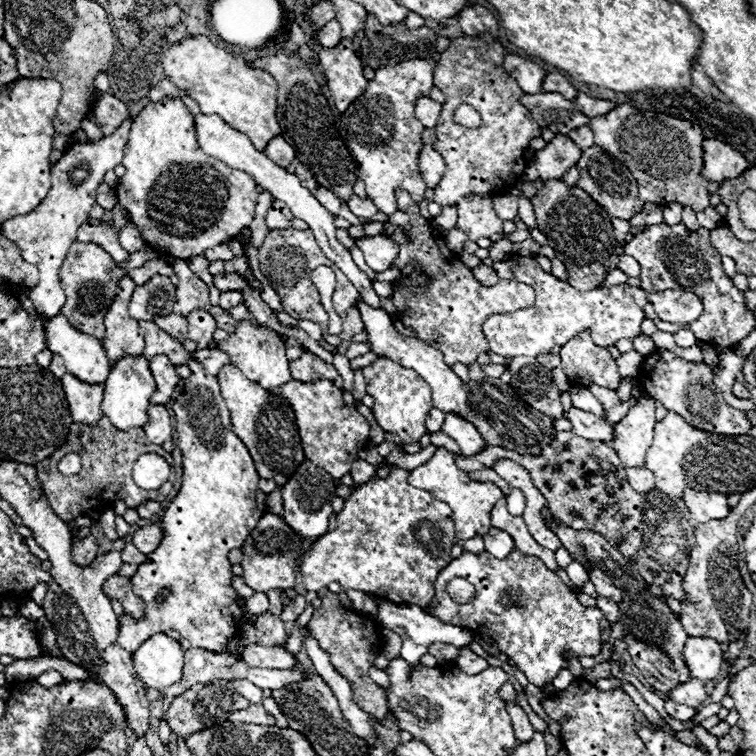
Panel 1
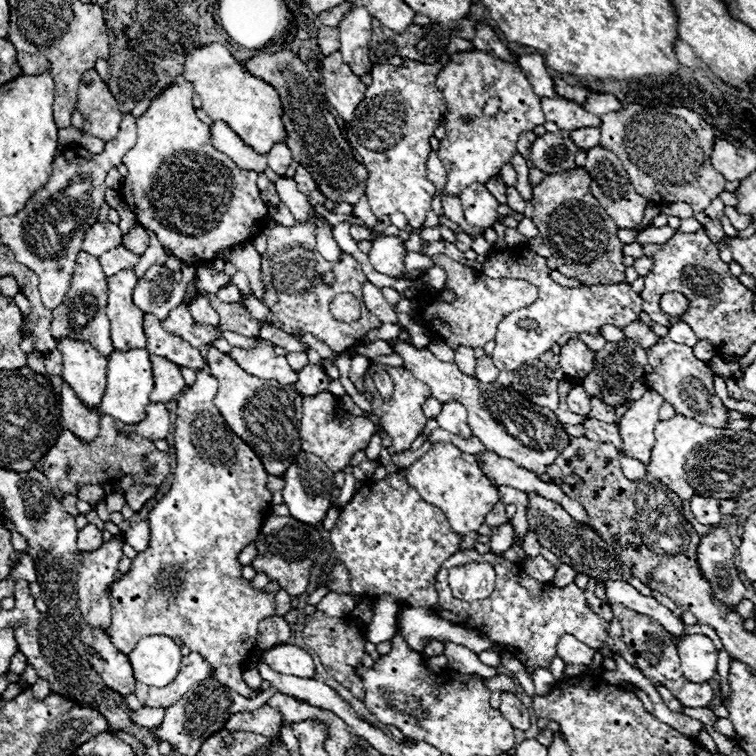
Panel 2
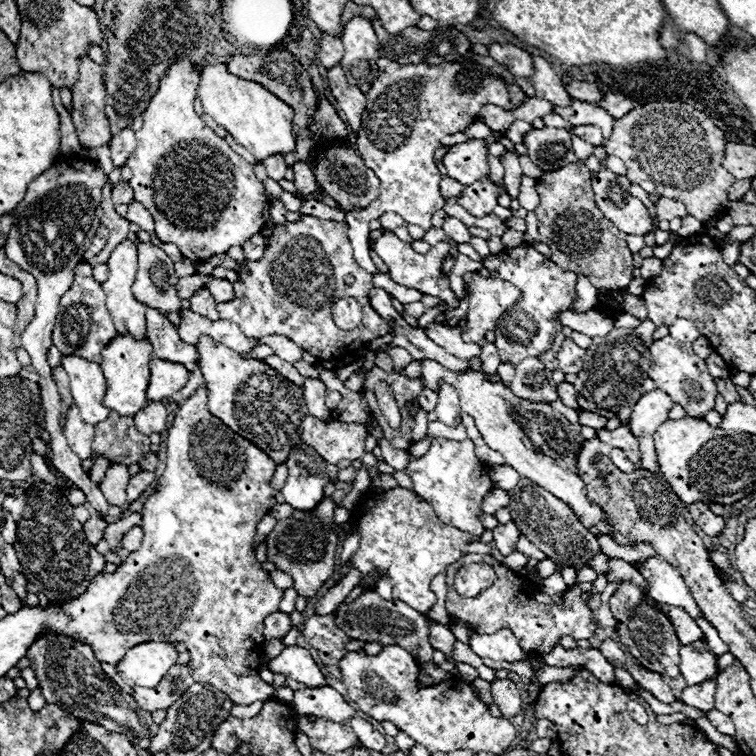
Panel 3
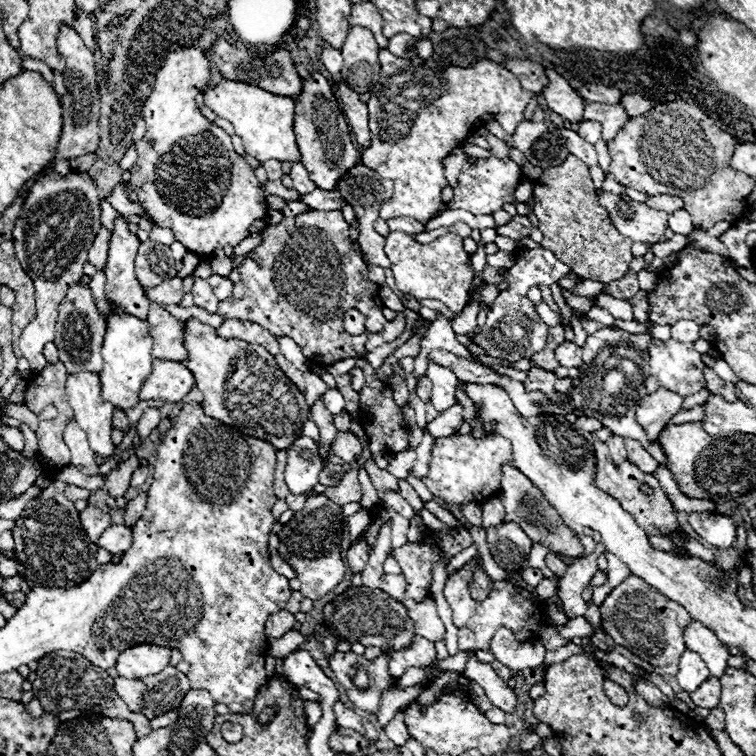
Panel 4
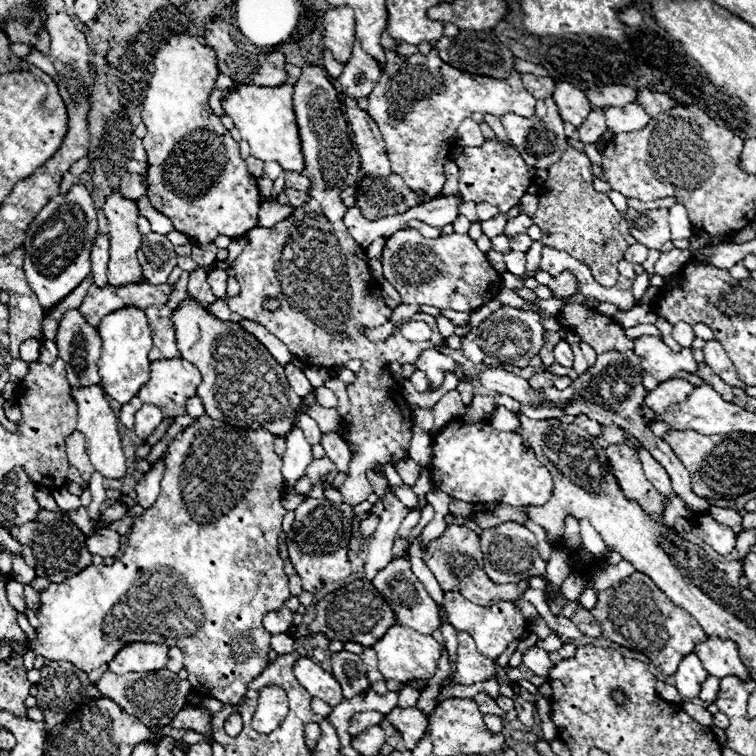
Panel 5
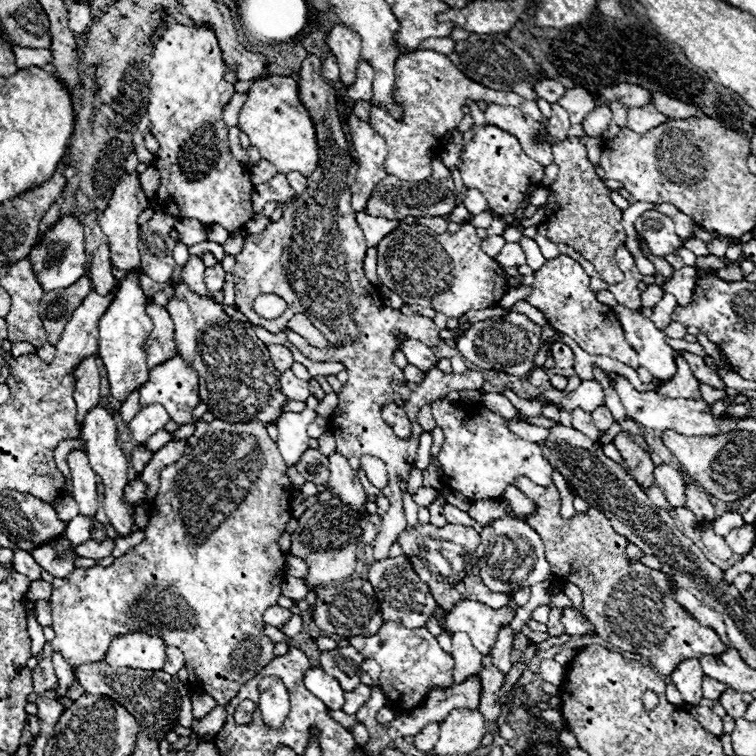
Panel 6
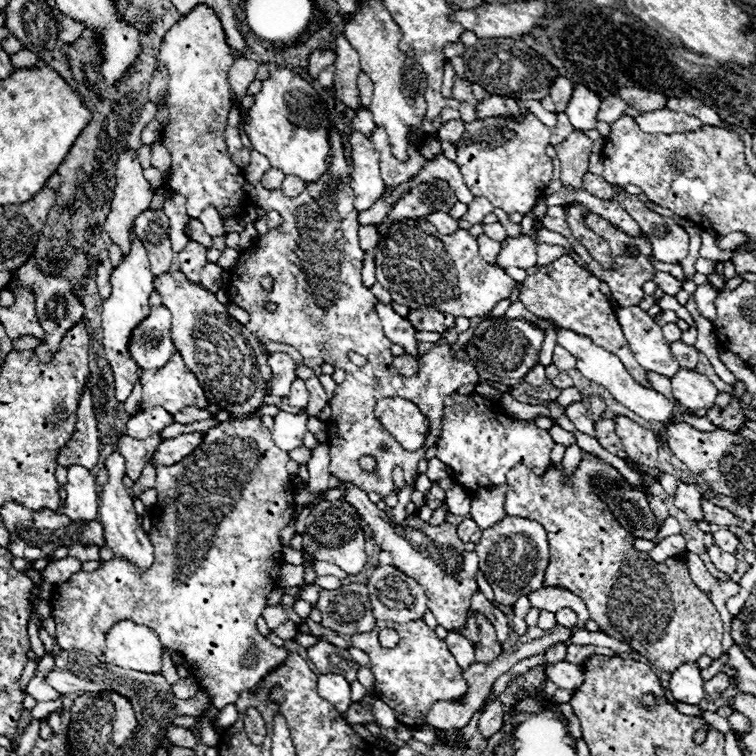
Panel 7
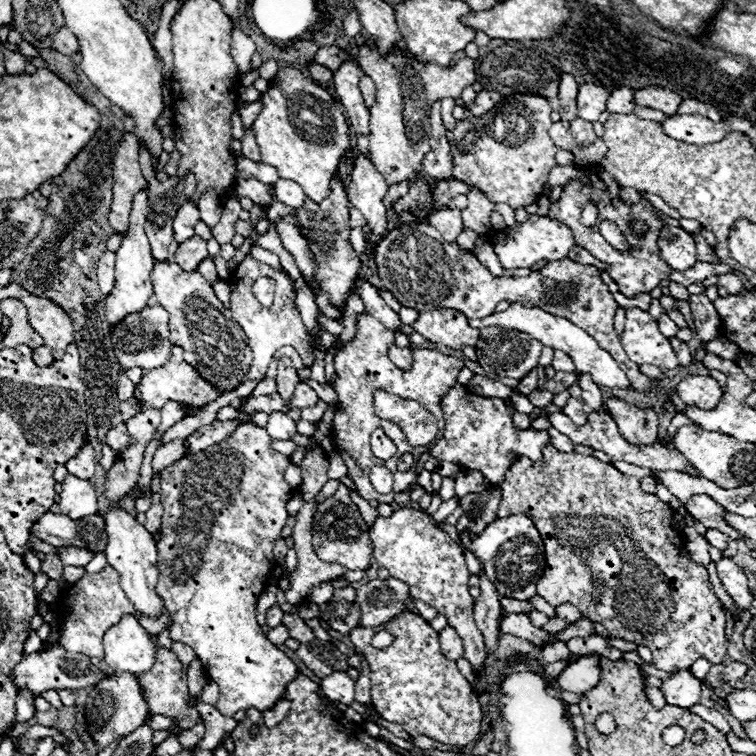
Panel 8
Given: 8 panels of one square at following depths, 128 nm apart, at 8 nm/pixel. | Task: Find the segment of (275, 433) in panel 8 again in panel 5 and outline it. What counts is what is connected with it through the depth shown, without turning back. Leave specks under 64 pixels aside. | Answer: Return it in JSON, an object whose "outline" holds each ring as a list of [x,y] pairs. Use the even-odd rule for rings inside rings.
{"outline":[[[306,366],[304,374],[308,376],[308,380],[314,388],[320,388],[330,378],[330,372],[326,368],[318,368],[318,366]],[[298,426],[292,428],[292,432],[286,436],[286,450],[282,456],[282,476],[284,484],[288,488],[294,488],[296,482],[306,474],[306,468],[312,464],[312,446],[306,442],[302,430]]]}

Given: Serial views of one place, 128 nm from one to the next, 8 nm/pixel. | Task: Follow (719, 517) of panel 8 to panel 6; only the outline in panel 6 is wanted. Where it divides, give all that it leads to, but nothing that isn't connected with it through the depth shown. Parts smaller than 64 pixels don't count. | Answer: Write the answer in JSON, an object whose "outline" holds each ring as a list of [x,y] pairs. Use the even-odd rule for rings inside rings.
{"outline":[[[668,464],[654,466],[654,482],[662,490],[664,498],[672,506],[686,506],[686,500],[684,500],[684,482],[682,482],[680,474],[674,468],[670,468]]]}

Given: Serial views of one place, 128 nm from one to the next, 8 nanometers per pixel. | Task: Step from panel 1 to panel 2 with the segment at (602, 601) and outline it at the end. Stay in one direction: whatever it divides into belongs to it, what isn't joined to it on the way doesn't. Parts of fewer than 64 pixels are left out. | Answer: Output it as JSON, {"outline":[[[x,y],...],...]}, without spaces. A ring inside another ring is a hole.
{"outline":[[[614,604],[612,612],[614,612],[614,618],[622,624],[622,628],[624,628],[622,640],[634,654],[636,666],[642,670],[644,676],[648,676],[654,684],[664,684],[666,680],[678,680],[684,676],[682,668],[680,668],[676,642],[656,620],[652,620],[650,616],[644,616],[644,614],[636,614],[636,612],[624,608],[622,604]]]}

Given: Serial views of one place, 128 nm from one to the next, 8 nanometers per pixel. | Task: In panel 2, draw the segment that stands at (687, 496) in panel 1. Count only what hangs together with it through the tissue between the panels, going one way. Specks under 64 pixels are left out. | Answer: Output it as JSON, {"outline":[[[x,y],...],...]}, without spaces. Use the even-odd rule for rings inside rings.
{"outline":[[[692,496],[690,500],[690,508],[692,508],[692,514],[694,518],[704,524],[704,526],[716,526],[720,524],[720,500],[706,500],[702,496]]]}

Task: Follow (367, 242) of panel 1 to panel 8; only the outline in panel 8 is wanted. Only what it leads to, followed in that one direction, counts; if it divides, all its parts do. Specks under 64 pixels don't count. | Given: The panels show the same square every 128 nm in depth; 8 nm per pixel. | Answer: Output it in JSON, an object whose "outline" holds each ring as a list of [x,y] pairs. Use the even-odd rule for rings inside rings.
{"outline":[[[424,222],[400,224],[398,228],[390,230],[378,244],[374,258],[382,286],[388,288],[402,306],[414,308],[418,312],[432,308],[450,308],[462,312],[468,320],[490,316],[500,300],[518,302],[528,308],[542,308],[544,312],[552,312],[554,316],[564,316],[572,320],[572,324],[584,328],[600,344],[600,348],[612,352],[614,360],[620,364],[620,368],[624,368],[636,390],[640,390],[642,394],[652,390],[650,378],[642,374],[634,362],[628,360],[622,348],[620,336],[614,330],[616,302],[594,266],[584,266],[572,262],[570,258],[564,258],[550,262],[548,266],[532,272],[526,278],[494,278],[470,250],[460,250],[456,242],[442,240],[440,232],[432,228],[432,224]]]}

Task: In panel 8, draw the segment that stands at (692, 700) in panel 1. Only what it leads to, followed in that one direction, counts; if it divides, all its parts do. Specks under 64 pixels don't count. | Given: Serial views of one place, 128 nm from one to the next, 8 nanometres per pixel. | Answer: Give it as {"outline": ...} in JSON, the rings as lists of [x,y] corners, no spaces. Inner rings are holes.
{"outline":[[[730,662],[724,666],[720,678],[722,682],[730,682],[730,680],[736,680],[736,678],[742,678],[746,674],[746,666],[742,662]]]}

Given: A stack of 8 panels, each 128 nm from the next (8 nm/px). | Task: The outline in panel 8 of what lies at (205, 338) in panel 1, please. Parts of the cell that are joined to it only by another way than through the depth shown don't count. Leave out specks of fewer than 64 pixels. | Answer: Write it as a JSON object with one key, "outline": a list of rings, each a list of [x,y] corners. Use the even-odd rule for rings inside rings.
{"outline":[[[192,236],[192,240],[186,240],[186,244],[180,244],[174,256],[174,262],[184,268],[186,272],[194,272],[196,266],[200,264],[200,260],[204,260],[208,256],[206,252],[206,240],[202,240],[200,236]]]}

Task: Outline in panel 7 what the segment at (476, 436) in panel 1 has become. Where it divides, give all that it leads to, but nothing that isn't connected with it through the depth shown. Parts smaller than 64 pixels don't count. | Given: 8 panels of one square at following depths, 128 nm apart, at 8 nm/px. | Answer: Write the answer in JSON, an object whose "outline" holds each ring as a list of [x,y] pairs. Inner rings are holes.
{"outline":[[[382,302],[376,304],[376,312],[382,318],[382,326],[384,326],[386,336],[394,344],[400,344],[406,354],[410,354],[414,358],[420,358],[418,342],[416,342],[416,330],[412,328],[412,324],[406,318],[398,316],[390,306],[386,306]]]}

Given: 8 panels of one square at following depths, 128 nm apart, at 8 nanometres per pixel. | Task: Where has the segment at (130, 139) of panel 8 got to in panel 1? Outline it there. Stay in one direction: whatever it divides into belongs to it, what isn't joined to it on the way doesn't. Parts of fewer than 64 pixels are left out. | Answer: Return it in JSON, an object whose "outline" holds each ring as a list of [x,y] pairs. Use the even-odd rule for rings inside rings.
{"outline":[[[124,276],[118,284],[116,298],[104,316],[102,346],[112,366],[124,356],[142,356],[144,350],[144,340],[140,340],[138,334],[138,322],[132,320],[128,314],[128,304],[134,290],[136,284],[132,282],[132,278]]]}

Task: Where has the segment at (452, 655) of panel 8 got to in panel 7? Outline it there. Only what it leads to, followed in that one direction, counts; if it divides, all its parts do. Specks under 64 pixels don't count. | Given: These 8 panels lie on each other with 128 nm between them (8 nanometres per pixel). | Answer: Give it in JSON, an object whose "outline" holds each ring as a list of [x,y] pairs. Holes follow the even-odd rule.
{"outline":[[[448,632],[446,644],[448,644],[450,652],[454,654],[454,658],[456,658],[458,666],[462,670],[466,670],[470,664],[476,662],[476,658],[474,658],[474,644],[470,640],[466,640],[460,632]]]}

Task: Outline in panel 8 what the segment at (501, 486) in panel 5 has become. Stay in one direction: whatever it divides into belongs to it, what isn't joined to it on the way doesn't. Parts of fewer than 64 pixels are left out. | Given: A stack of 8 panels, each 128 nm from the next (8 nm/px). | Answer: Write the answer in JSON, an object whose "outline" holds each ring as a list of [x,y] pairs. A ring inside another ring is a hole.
{"outline":[[[456,384],[456,388],[442,398],[442,412],[446,418],[444,434],[430,454],[440,462],[454,462],[468,472],[478,470],[490,484],[504,482],[504,474],[516,458],[525,456],[532,462],[540,462],[543,448],[551,441],[545,430],[516,428],[512,422],[512,412],[504,406],[502,398],[472,394],[462,384]]]}

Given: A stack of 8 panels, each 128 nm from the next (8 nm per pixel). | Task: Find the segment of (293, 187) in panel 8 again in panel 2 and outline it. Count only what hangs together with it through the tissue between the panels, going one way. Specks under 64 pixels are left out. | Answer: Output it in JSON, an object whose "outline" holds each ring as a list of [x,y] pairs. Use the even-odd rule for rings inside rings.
{"outline":[[[298,166],[298,168],[296,168],[294,180],[296,180],[296,184],[298,184],[298,188],[300,188],[302,192],[308,192],[308,194],[310,194],[312,190],[316,190],[316,182],[312,180],[310,172],[308,172],[304,166]]]}

